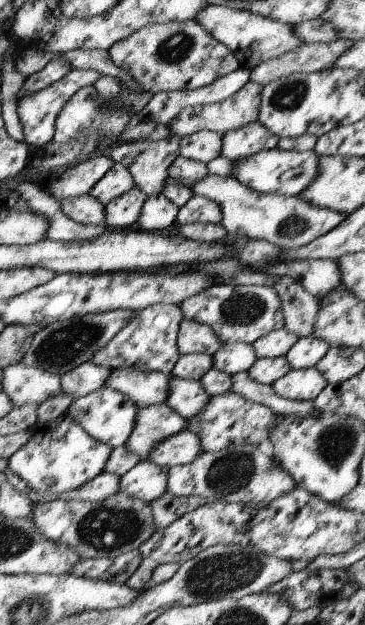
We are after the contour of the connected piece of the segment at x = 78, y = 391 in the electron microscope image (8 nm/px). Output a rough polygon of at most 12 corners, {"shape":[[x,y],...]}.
{"shape":[[81,362],[60,376],[72,400],[104,386],[107,367]]}

